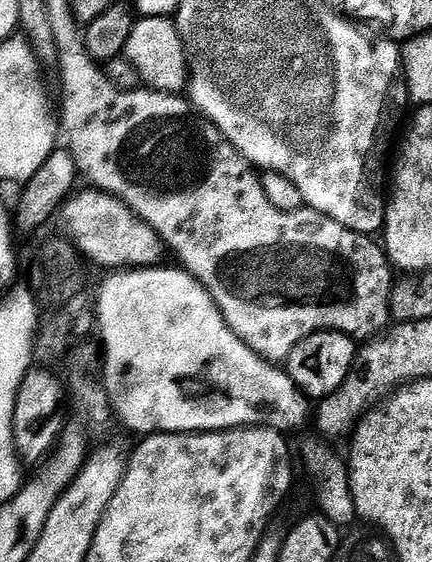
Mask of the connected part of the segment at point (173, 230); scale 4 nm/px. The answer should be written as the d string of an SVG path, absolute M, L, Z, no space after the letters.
M101 70L92 78L83 74L74 74L70 78L61 76L59 82L61 83L59 128L63 133L67 149L75 158L78 173L84 179L86 176L92 187L117 196L138 218L158 234L166 249L177 255L176 263L193 275L210 292L211 298L217 303L227 326L255 355L270 362L284 362L288 360L291 350L299 342L303 342L303 338L316 332L342 332L344 336L369 338L390 323L389 295L395 281L395 269L389 263L384 247L378 241L376 244L373 236L364 236L362 232L351 230L347 226L335 222L335 218L327 218L314 208L300 206L301 208L295 209L294 212L284 212L283 209L276 208L269 201L269 196L265 193L260 178L257 177L260 176L258 169L254 168L247 158L243 158L241 151L216 126L198 119L192 103L184 95L172 92L154 92L152 88L144 86L138 86L131 92L124 92L111 86L111 82Z

